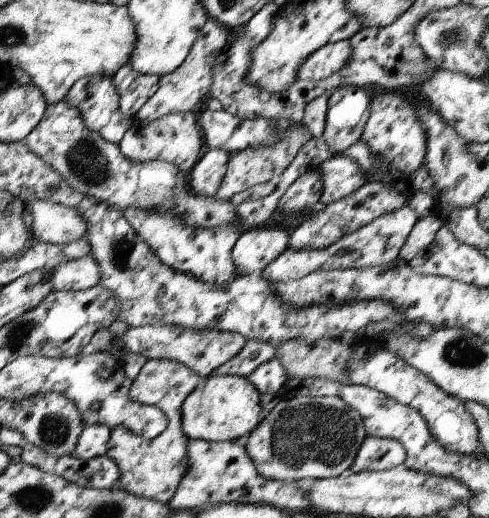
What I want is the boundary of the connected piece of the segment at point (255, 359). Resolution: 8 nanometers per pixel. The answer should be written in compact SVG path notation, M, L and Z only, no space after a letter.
M247 339L243 349L227 363L221 364L212 375L236 375L248 377L262 364L277 358L274 345L256 339Z

